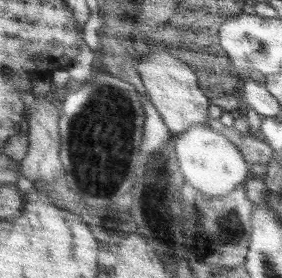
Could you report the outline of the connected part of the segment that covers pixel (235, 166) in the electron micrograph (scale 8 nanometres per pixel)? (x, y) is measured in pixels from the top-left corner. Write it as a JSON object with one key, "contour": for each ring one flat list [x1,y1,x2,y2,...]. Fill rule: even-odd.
{"contour":[[192,125,172,137,174,154,185,182,201,192,205,199,220,198,247,180,250,166,236,144,228,141,224,135,204,125]]}

